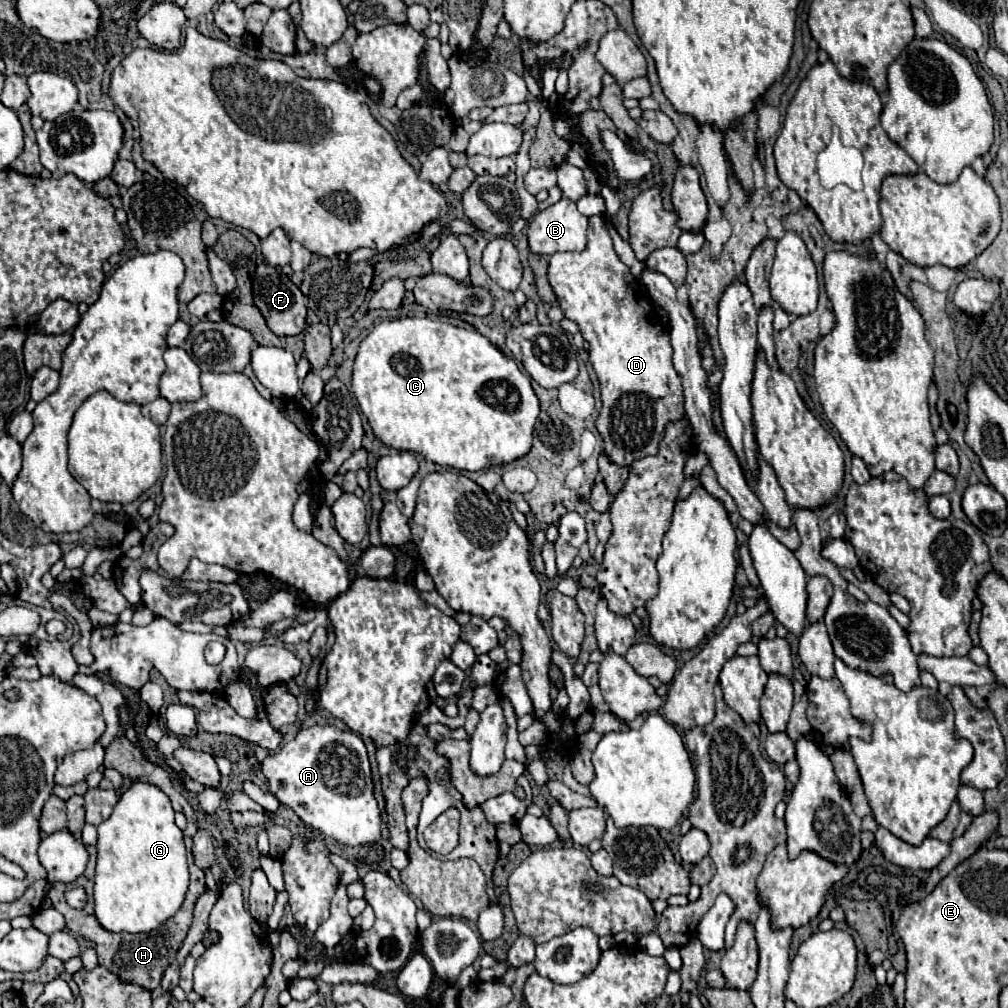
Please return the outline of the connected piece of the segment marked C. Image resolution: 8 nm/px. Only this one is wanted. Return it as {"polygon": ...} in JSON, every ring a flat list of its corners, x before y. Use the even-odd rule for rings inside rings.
{"polygon":[[405,317,405,319,395,319,395,321,383,321,373,327,373,331,363,339,359,345,359,353,353,365,353,391,357,395,359,407,369,419,369,425,379,441,383,441,387,447,399,449,399,451,411,451,423,455,427,461,441,465,441,467,455,467,461,471,479,471,485,467,497,467,497,465,507,465,515,459,521,459,529,453,531,443,533,443,533,425,539,417,539,399,531,387,529,377,517,367,517,363,501,353,487,337,477,333,475,329,461,329,443,321,433,321,429,317]]}

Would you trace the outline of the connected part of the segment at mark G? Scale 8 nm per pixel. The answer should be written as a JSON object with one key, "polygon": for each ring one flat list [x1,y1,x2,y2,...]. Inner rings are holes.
{"polygon":[[135,779,121,793,113,815,99,825,97,839,97,871,95,871,95,915,99,923,115,933,141,933,151,931,163,925,169,917,173,917,187,893,189,885,189,869,185,855,183,831,175,825,175,811,171,807,169,797,153,783]]}

